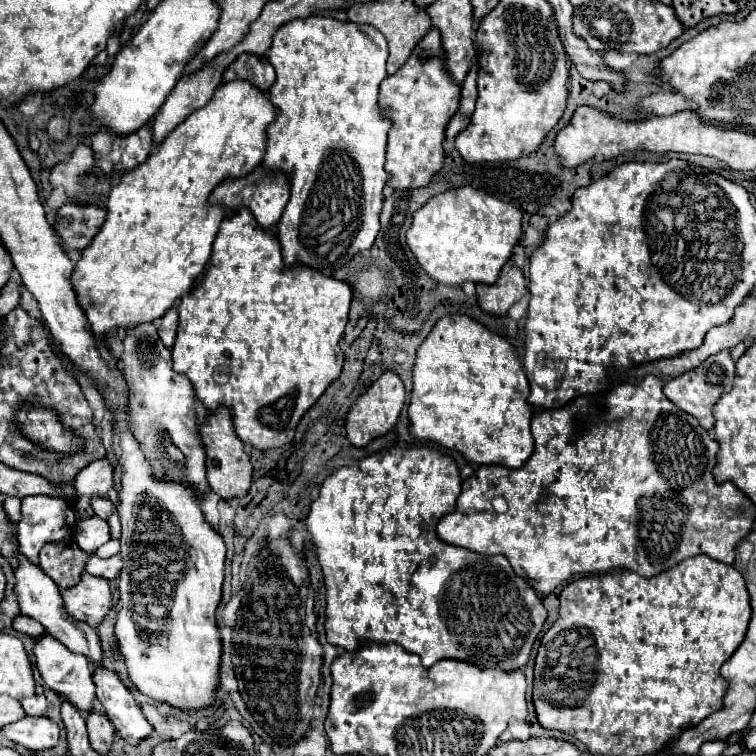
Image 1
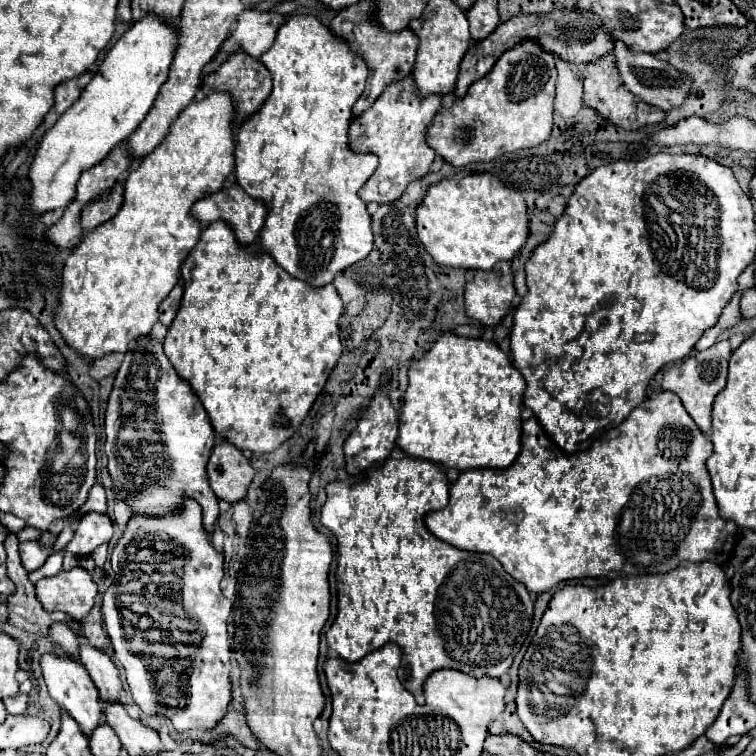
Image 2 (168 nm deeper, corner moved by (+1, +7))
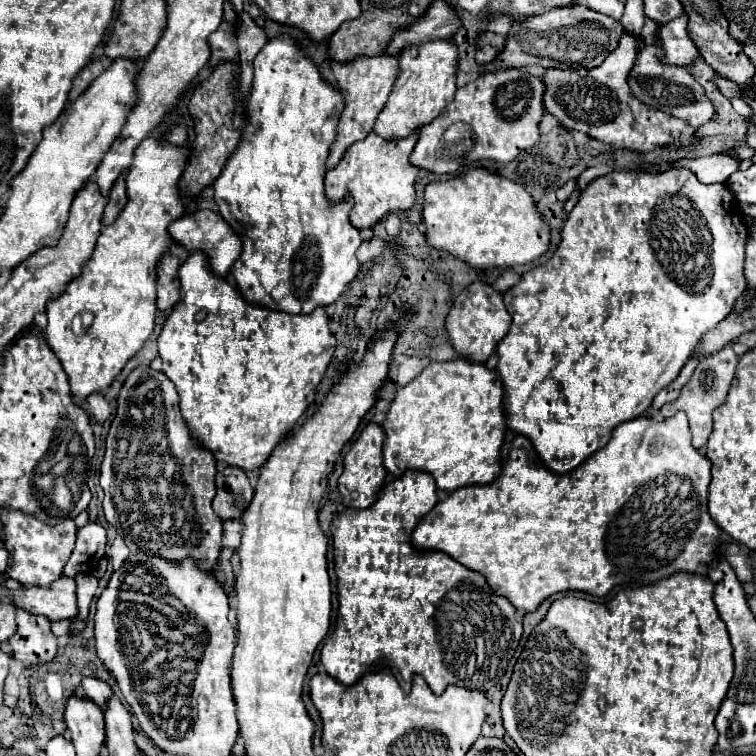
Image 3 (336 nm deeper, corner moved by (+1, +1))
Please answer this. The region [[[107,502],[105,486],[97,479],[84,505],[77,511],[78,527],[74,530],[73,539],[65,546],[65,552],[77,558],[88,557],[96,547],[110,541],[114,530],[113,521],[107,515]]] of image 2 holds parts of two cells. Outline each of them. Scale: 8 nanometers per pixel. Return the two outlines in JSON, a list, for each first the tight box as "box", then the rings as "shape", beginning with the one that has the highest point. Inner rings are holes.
[{"box":[77,480,108,516],"shape":[[[96,480],[96,483],[91,487],[87,500],[84,505],[81,505],[77,511],[78,516],[91,511],[95,512],[107,512],[108,511],[108,500],[106,499],[105,486],[102,481]]]},{"box":[65,512,114,558],"shape":[[[87,512],[79,517],[77,524],[73,539],[65,546],[65,552],[77,558],[91,556],[96,547],[107,544],[114,534],[113,521],[107,512]]]}]

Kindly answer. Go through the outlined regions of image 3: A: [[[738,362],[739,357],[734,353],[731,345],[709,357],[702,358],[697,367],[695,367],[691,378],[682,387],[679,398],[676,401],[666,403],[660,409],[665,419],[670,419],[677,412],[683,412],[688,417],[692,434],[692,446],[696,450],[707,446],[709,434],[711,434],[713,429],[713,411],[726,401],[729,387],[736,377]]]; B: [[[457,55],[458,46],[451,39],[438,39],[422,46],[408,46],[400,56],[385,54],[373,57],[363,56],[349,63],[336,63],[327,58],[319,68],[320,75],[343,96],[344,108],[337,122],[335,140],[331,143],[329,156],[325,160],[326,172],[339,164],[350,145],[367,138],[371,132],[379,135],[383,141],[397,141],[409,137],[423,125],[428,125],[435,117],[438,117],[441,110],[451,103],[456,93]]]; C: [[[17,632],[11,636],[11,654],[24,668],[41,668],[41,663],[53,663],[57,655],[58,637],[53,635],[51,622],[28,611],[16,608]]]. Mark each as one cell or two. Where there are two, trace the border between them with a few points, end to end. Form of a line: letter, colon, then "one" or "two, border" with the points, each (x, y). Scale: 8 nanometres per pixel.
A: one
B: two, border (398, 56), (395, 78), (391, 83), (390, 91), (383, 106), (371, 125), (372, 131)
C: one

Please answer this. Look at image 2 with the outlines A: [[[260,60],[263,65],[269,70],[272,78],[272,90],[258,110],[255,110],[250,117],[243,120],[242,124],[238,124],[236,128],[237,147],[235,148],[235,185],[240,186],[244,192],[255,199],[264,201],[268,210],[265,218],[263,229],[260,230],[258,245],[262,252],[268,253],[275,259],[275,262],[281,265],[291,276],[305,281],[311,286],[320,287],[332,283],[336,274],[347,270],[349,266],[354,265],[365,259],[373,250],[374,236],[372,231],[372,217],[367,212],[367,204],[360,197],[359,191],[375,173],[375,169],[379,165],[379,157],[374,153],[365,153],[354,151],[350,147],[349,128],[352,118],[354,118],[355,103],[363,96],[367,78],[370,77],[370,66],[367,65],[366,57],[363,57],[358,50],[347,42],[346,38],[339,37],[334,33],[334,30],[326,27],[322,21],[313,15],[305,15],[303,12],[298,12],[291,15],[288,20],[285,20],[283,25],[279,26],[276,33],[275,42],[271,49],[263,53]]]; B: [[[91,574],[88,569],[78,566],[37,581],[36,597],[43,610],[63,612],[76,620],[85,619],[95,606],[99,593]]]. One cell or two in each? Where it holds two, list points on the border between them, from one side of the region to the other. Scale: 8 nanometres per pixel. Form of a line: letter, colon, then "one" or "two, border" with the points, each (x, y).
A: one
B: one

